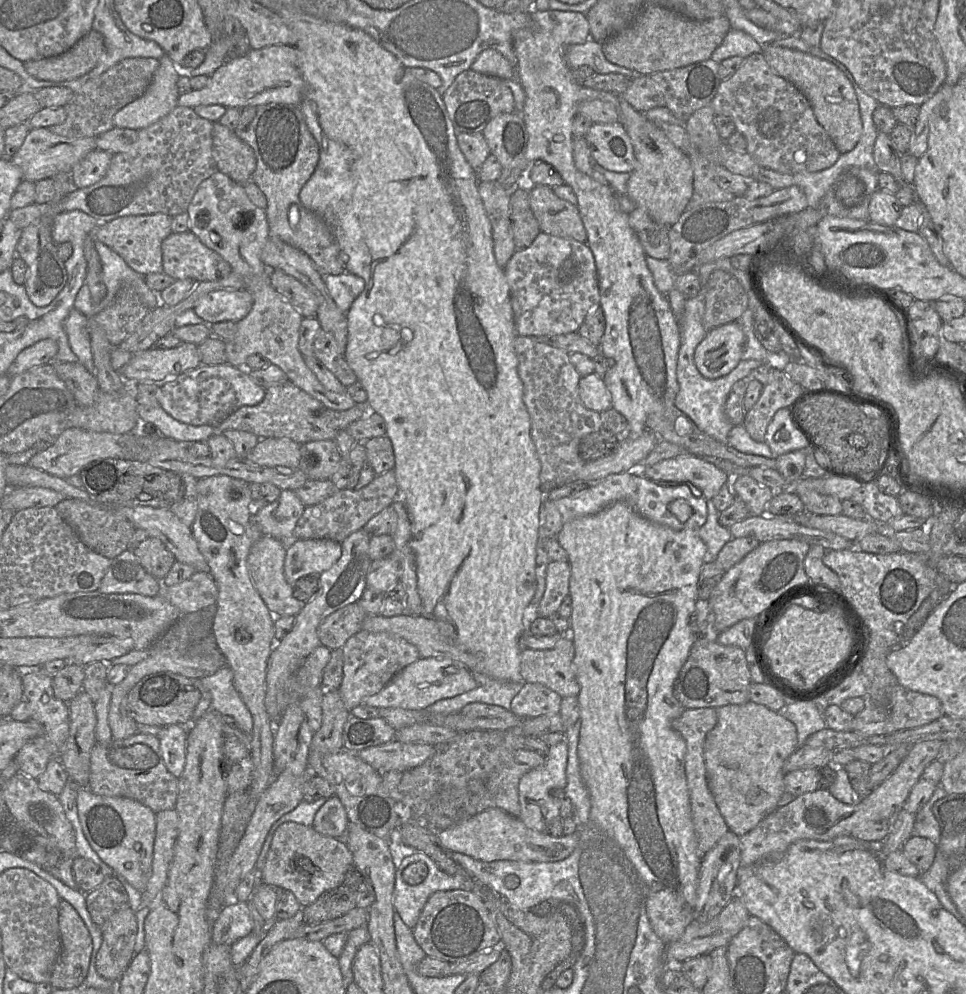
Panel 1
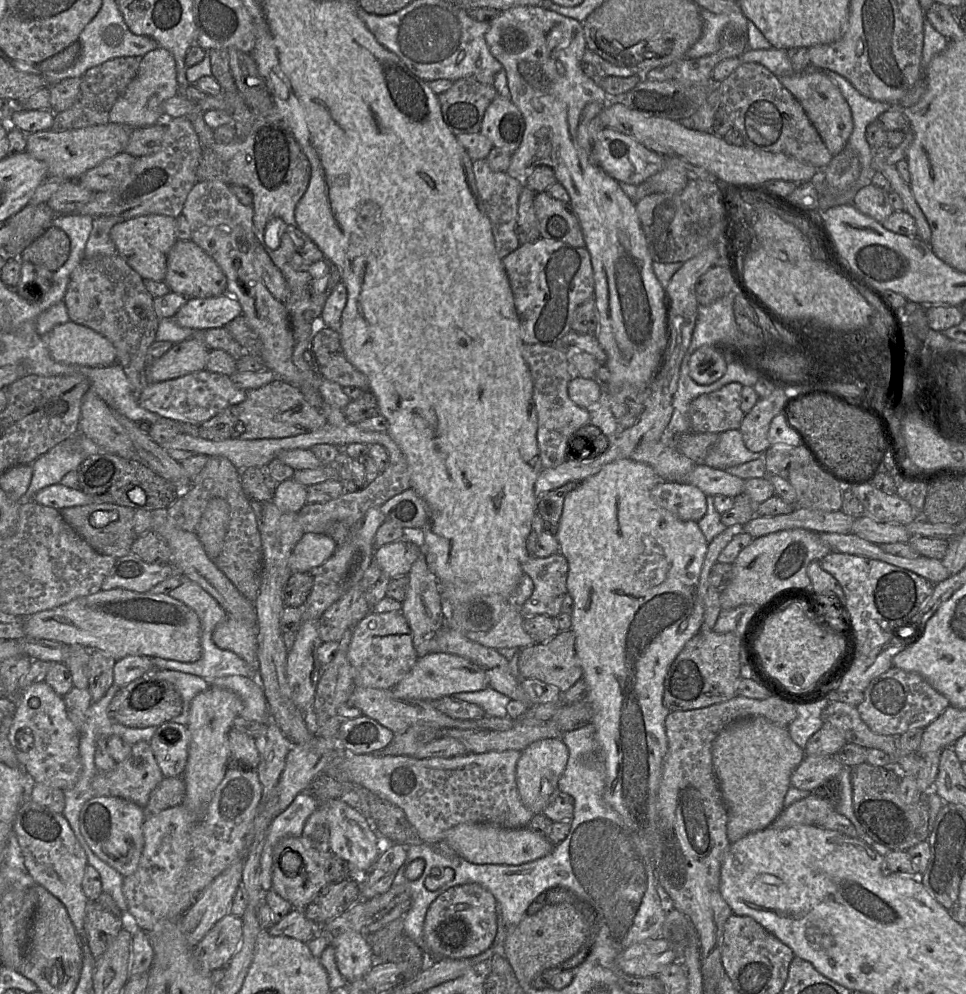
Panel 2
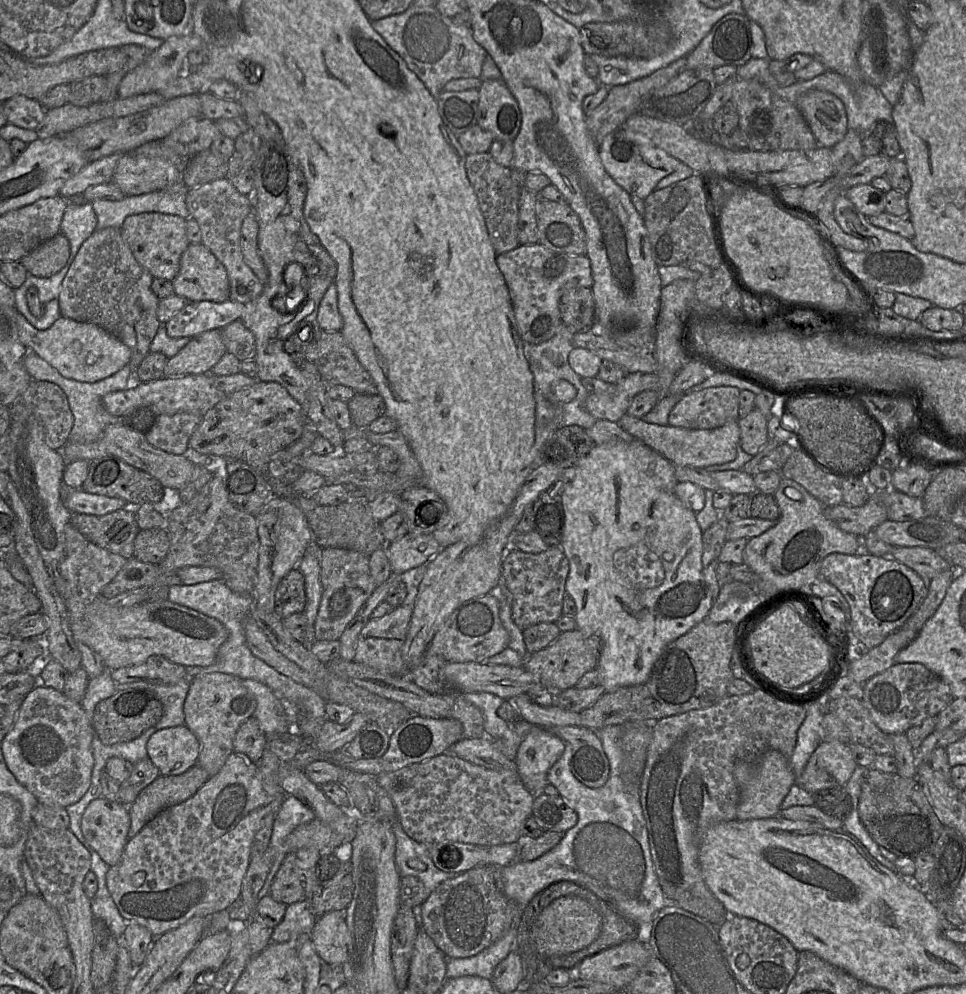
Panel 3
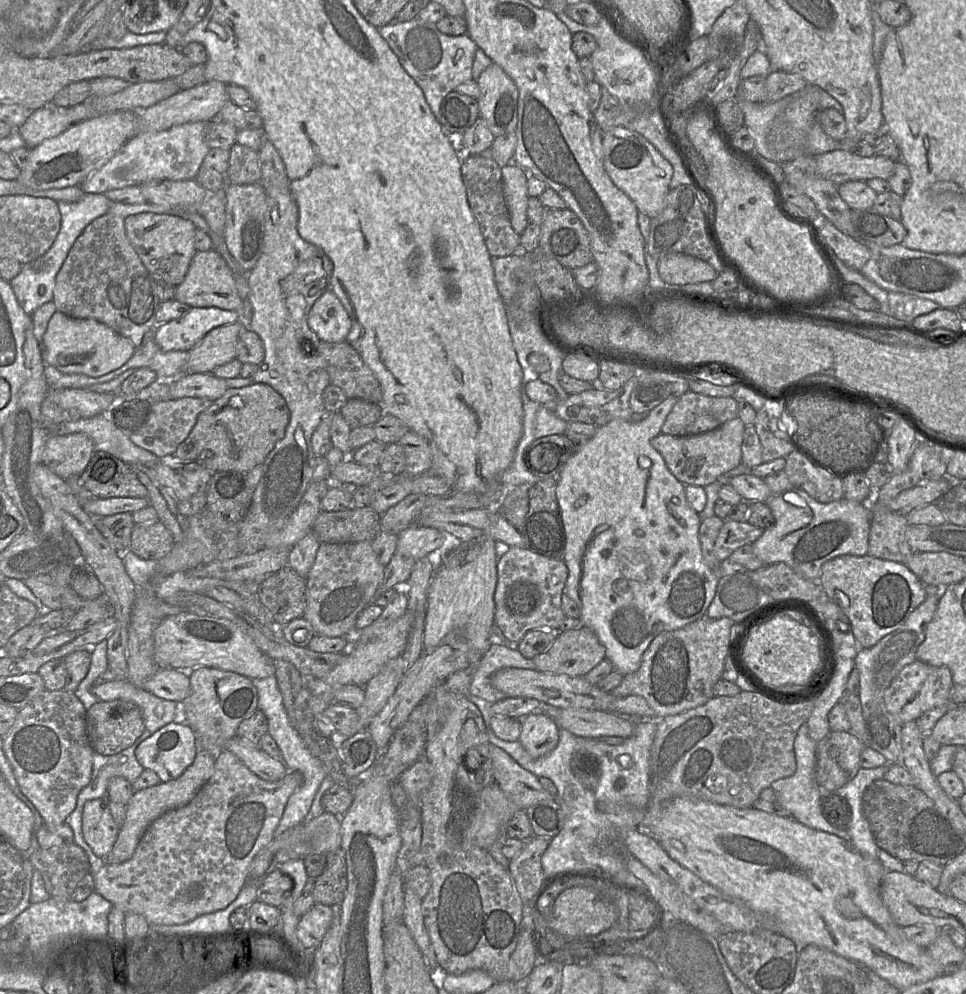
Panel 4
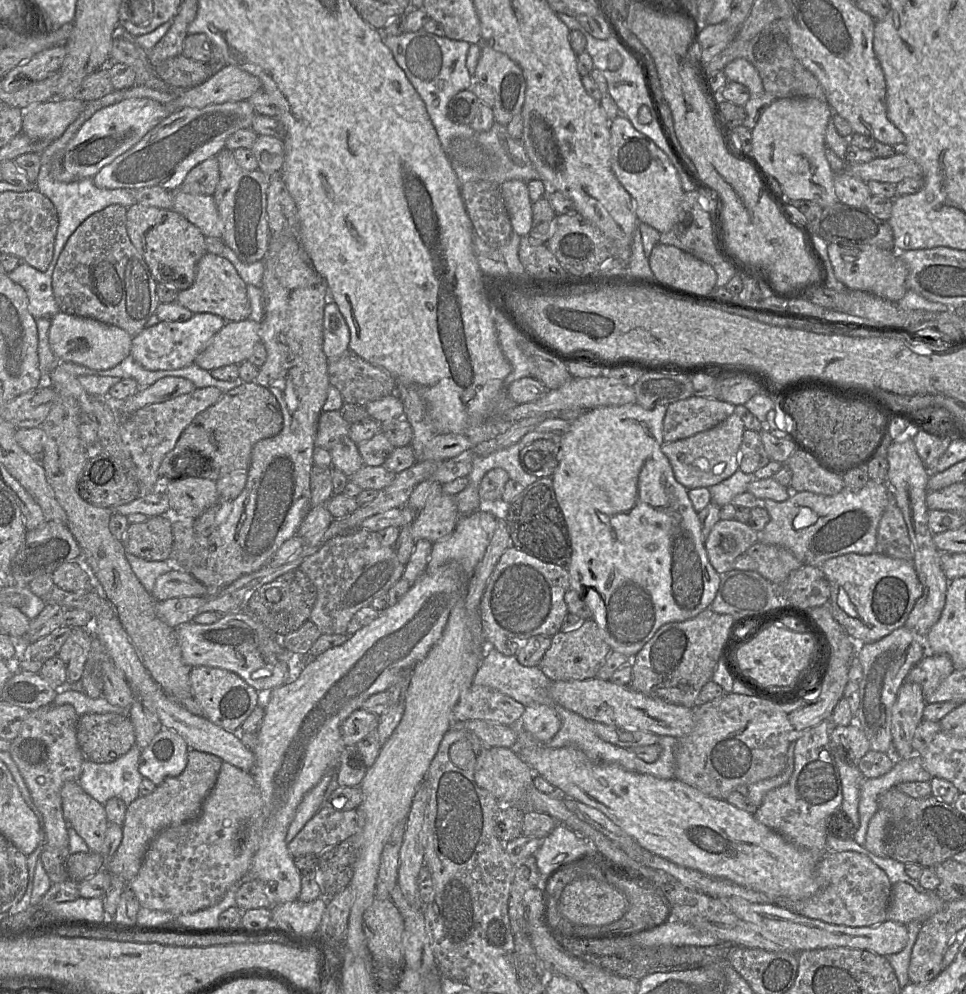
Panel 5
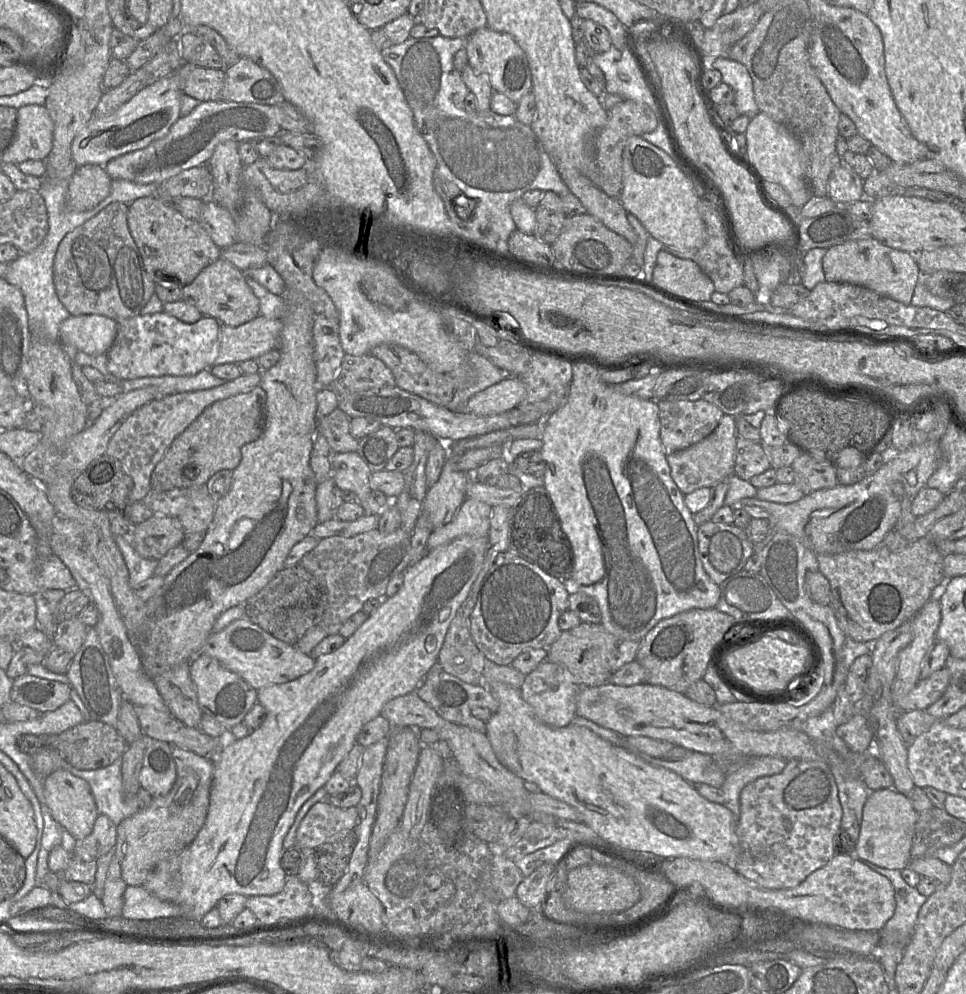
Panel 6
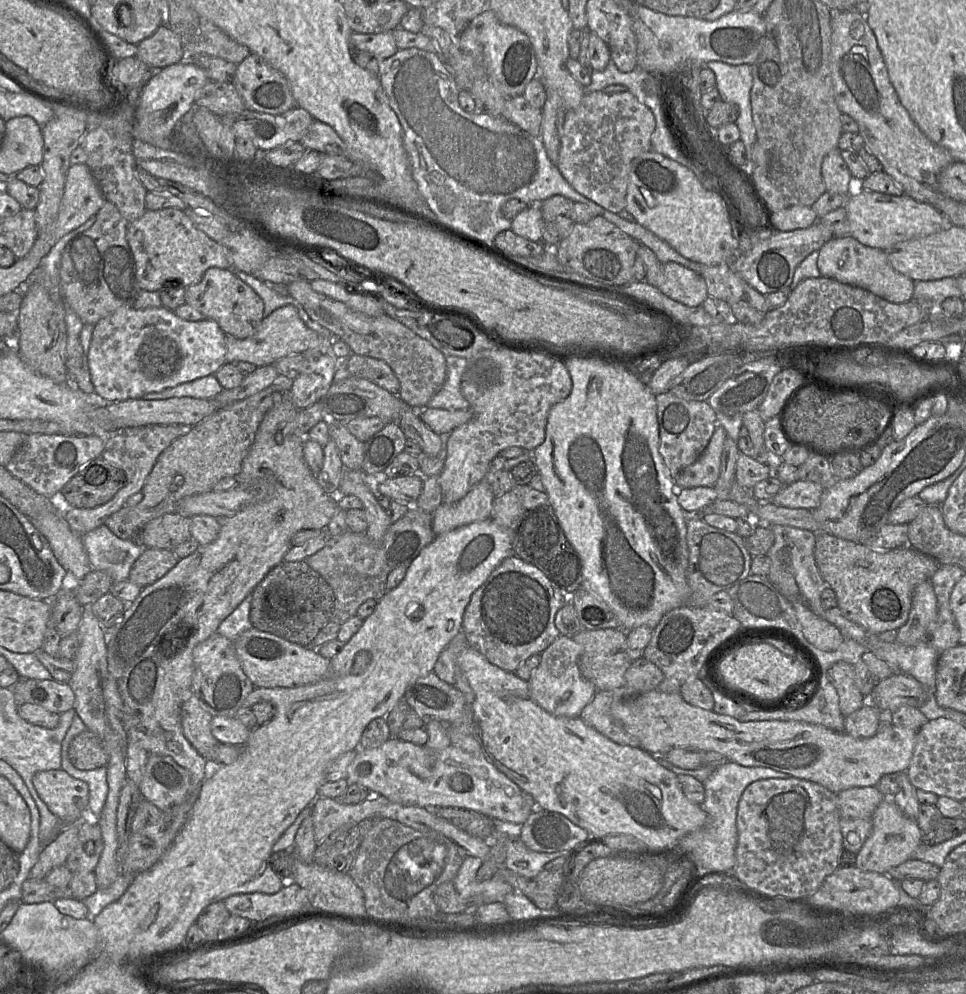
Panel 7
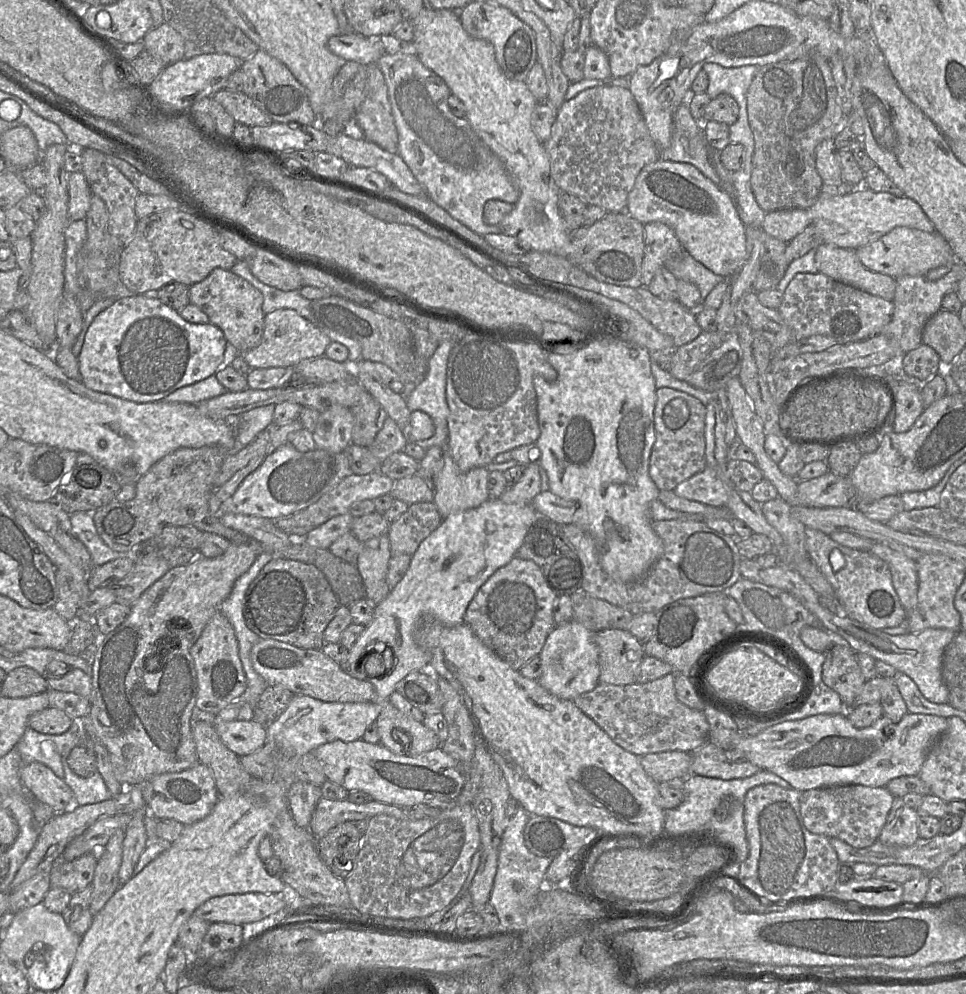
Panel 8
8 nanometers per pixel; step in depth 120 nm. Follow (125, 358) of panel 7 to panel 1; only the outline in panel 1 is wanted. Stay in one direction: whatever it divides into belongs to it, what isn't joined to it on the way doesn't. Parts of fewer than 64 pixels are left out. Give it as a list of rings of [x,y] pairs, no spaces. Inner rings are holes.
[[[246,288],[215,290],[202,297],[193,307],[204,324],[239,322],[251,311],[253,297]]]

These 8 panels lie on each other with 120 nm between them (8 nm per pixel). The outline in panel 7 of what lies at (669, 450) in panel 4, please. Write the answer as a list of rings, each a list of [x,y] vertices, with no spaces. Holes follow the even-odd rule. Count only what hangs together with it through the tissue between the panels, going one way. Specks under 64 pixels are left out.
[[[717,425],[707,447],[699,458],[675,477],[674,482],[677,490],[715,485],[720,474],[721,454],[726,437],[726,430]]]

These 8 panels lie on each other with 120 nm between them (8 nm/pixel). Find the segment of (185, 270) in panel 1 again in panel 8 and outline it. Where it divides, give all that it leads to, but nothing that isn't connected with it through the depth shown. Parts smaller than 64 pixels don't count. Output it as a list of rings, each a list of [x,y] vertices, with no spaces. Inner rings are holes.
[[[215,268],[201,282],[189,286],[189,301],[202,310],[209,322],[224,334],[230,351],[243,353],[256,347],[263,335],[263,295],[249,282],[230,270]]]

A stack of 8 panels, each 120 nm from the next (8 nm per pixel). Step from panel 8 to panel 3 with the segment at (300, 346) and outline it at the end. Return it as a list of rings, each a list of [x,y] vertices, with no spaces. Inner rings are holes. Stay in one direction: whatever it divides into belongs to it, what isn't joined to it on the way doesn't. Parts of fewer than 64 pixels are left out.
[[[221,329],[209,330],[190,341],[167,360],[164,377],[211,374],[211,369],[227,352]]]

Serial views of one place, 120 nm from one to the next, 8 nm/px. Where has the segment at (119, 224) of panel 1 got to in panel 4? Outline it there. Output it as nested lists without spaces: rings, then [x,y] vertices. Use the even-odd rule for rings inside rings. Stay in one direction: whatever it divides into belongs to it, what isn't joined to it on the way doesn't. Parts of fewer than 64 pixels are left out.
[[[144,212],[126,217],[124,226],[129,242],[156,282],[164,282],[174,287],[183,282],[196,253],[196,226],[190,220],[178,215]]]

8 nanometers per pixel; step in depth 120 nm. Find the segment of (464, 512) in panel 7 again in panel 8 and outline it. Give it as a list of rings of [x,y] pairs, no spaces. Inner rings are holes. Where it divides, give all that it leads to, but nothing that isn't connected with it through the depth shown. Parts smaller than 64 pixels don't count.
[[[448,440],[443,449],[443,467],[434,482],[434,500],[442,518],[450,514],[476,508],[490,498],[488,493],[489,471],[485,467],[473,468],[467,472],[462,472],[456,466],[450,450]]]

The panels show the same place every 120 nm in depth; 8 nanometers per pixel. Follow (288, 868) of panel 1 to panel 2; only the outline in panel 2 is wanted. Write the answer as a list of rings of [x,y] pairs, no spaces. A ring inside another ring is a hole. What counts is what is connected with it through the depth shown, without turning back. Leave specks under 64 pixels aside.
[[[284,837],[274,847],[272,854],[272,889],[284,900],[288,901],[294,909],[305,910],[305,908],[316,898],[320,891],[329,883],[327,869],[333,853],[320,852],[310,846],[309,842],[300,837]],[[288,852],[298,853],[302,860],[301,870],[294,876],[286,875],[280,866],[282,856]]]

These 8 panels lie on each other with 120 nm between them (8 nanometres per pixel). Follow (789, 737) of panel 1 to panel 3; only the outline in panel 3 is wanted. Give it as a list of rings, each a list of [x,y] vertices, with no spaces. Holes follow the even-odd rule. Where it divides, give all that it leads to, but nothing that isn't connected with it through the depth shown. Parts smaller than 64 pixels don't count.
[[[767,750],[755,758],[743,758],[734,765],[740,799],[736,819],[739,821],[771,818],[779,815],[781,804],[796,783],[789,759],[777,750]]]

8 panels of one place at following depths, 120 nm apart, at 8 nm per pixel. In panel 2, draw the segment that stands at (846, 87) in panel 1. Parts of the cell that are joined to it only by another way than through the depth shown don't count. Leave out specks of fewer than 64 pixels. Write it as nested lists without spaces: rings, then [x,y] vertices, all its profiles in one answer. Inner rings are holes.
[[[807,70],[778,78],[782,85],[799,101],[829,152],[833,156],[839,154],[845,148],[853,131],[853,119],[851,109],[838,86],[821,70]]]

